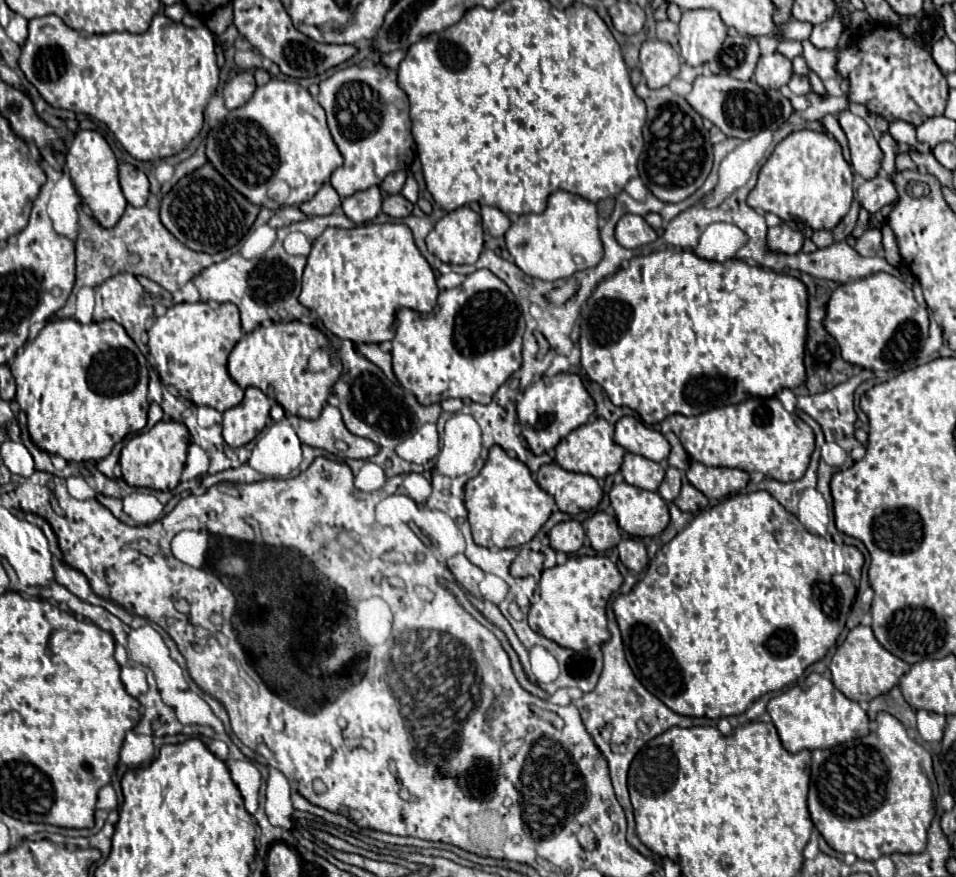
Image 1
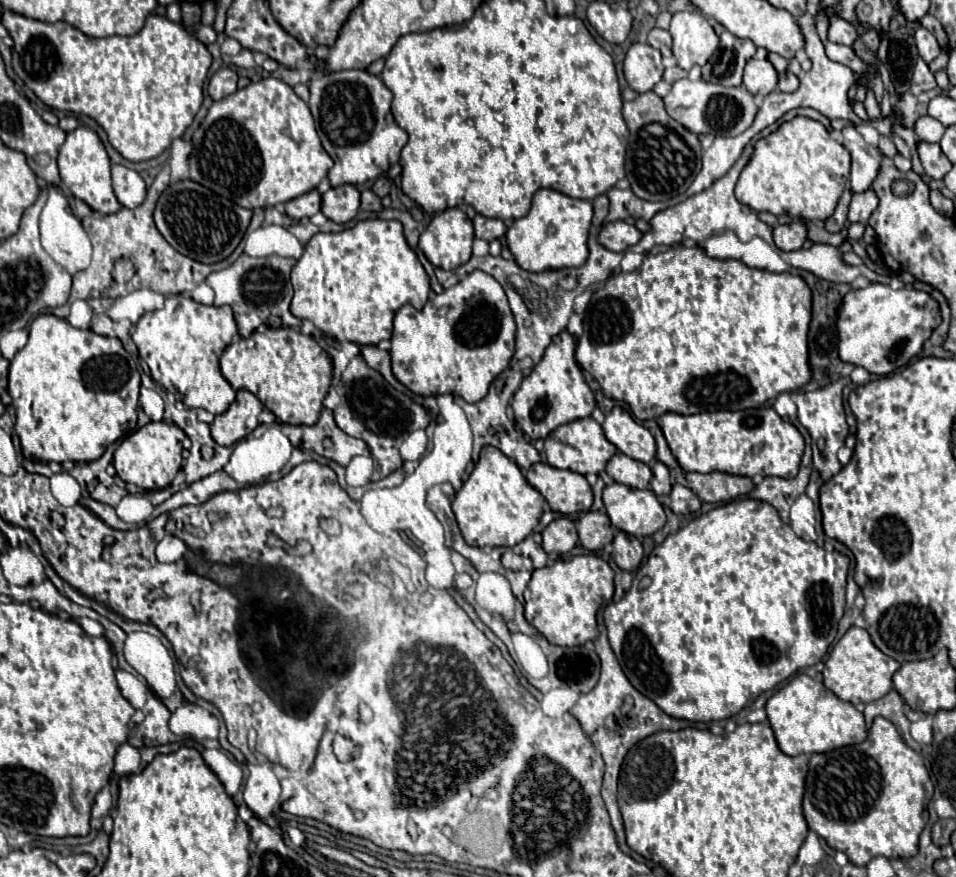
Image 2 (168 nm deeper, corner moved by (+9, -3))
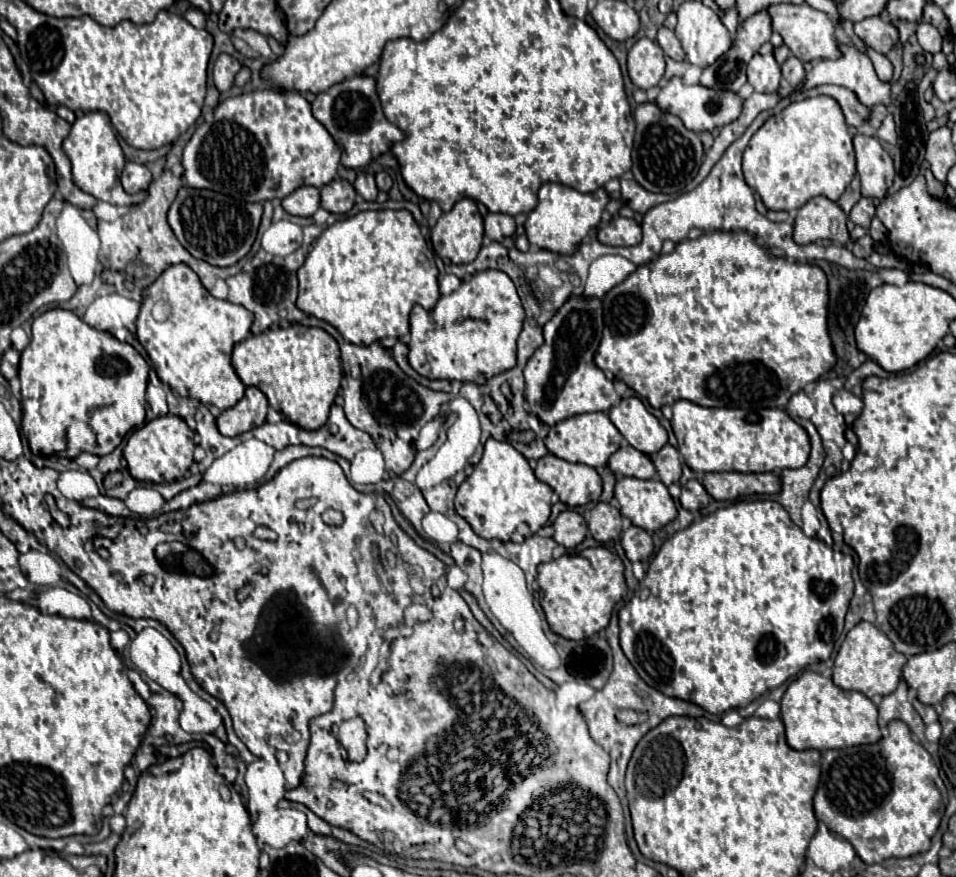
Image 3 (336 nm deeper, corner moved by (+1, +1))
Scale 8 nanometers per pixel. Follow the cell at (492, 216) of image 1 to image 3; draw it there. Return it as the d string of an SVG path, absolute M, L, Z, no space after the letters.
M487 214L485 216L485 236L501 242L505 236L513 236L515 220L509 214Z

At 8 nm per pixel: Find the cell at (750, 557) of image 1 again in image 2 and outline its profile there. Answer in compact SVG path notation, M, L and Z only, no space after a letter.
M745 498L745 500L733 500L733 502L727 502L727 504L721 504L721 506L717 506L717 508L713 508L713 510L709 510L709 512L707 512L707 514L701 514L701 516L697 516L697 518L693 518L693 520L691 520L691 522L689 522L689 524L687 524L687 526L685 526L685 528L681 528L681 530L677 530L677 532L675 532L675 534L669 534L669 536L667 536L667 538L665 538L665 540L663 540L663 542L661 542L661 544L659 544L659 546L655 546L655 548L653 548L653 552L651 552L651 554L649 554L649 558L647 558L647 564L643 564L643 566L641 566L641 568L639 568L639 570L637 570L637 574L635 574L635 580L633 580L633 586L631 586L631 588L630 588L630 590L629 590L629 592L627 592L627 594L625 594L625 596L623 596L623 598L621 598L621 600L619 600L619 602L617 602L617 604L607 604L607 608L605 608L605 614L603 614L603 616L605 616L605 626L607 626L607 630L609 630L609 642L611 642L611 648L613 648L613 652L615 652L615 656L617 656L617 660L619 660L619 664L621 664L621 668L623 668L623 672L625 672L625 676L627 676L627 678L629 678L629 682L631 682L631 684L633 684L633 686L635 686L635 688L637 688L637 690L639 690L639 692L641 692L641 694L643 694L643 696L647 696L647 698L649 698L649 700L653 700L653 702L655 702L655 704L657 704L657 706L659 706L659 708L661 708L661 710L663 710L663 712L667 712L667 714L669 714L669 716L673 716L673 718L685 718L685 720L695 720L695 722L711 722L711 720L723 720L723 718L731 718L731 716L735 716L735 714L737 714L737 712L739 712L739 710L741 710L741 708L743 708L743 706L747 706L747 704L749 704L749 702L753 702L753 700L755 700L755 698L757 698L757 696L759 696L759 694L761 694L761 692L765 692L765 690L771 690L771 688L775 688L775 686L777 686L777 684L781 684L781 682L785 682L785 680L787 680L787 678L789 678L789 676L793 676L793 674L795 674L795 672L797 672L797 670L799 670L799 668L807 668L807 666L813 666L813 664L817 664L817 662L821 662L821 658L823 658L823 656L825 656L825 652L827 652L827 650L829 650L829 646L831 646L831 642L833 642L833 640L835 640L835 634L837 634L837 624L839 624L839 620L841 620L841 618L842 618L842 616L843 616L843 610L845 610L845 603L846 603L846 594L845 594L845 592L846 592L846 582L847 582L847 575L848 575L848 569L849 569L849 563L850 563L850 562L849 562L849 559L848 559L848 557L847 557L847 556L845 556L845 555L843 555L843 554L841 554L841 553L839 553L839 552L838 552L838 551L825 551L825 550L826 550L826 549L825 549L825 545L826 545L826 544L827 544L827 543L828 543L828 542L829 542L829 543L830 543L830 540L829 540L829 539L828 539L828 537L827 537L827 536L826 536L826 534L825 534L825 533L824 533L824 531L823 531L823 528L822 528L822 518L816 518L816 519L821 519L821 520L820 520L820 521L821 521L821 522L818 522L818 523L817 523L817 525L815 525L815 529L816 529L816 532L817 532L817 535L818 535L818 537L817 537L817 541L816 541L816 542L814 542L814 541L807 541L807 540L803 540L803 538L799 538L799 536L795 536L795 534L793 534L793 529L792 529L792 528L791 528L791 526L790 526L790 522L789 522L789 524L786 524L786 523L784 523L784 522L781 522L781 520L779 520L779 514L777 514L777 510L775 510L775 508L773 508L773 506L771 506L771 504L767 504L767 502L761 502L761 500L753 500L753 498Z

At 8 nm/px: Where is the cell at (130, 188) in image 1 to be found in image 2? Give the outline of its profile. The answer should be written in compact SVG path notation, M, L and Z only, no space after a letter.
M113 164L111 172L113 172L113 190L117 200L127 208L139 206L145 200L143 178L135 170L129 170L119 164Z

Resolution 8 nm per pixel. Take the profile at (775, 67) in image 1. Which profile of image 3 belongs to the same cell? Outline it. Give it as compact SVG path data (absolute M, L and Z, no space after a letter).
M755 54L747 64L747 78L755 92L775 92L781 82L781 68L773 54Z

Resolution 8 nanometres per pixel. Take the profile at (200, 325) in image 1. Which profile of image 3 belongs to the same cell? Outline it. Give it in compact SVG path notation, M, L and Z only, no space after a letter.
M175 264L155 284L145 288L135 334L163 384L169 384L179 396L197 398L203 404L227 410L245 392L243 382L231 366L231 350L235 342L247 338L251 322L253 316L247 308L213 298L187 264Z

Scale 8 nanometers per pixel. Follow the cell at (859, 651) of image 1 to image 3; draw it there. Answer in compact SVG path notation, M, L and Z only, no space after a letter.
M859 622L855 628L847 632L837 652L835 666L833 666L833 682L843 690L861 692L867 698L873 698L877 694L887 696L897 688L905 662L907 658L895 650L895 646L891 644L885 632L881 632L869 622Z

